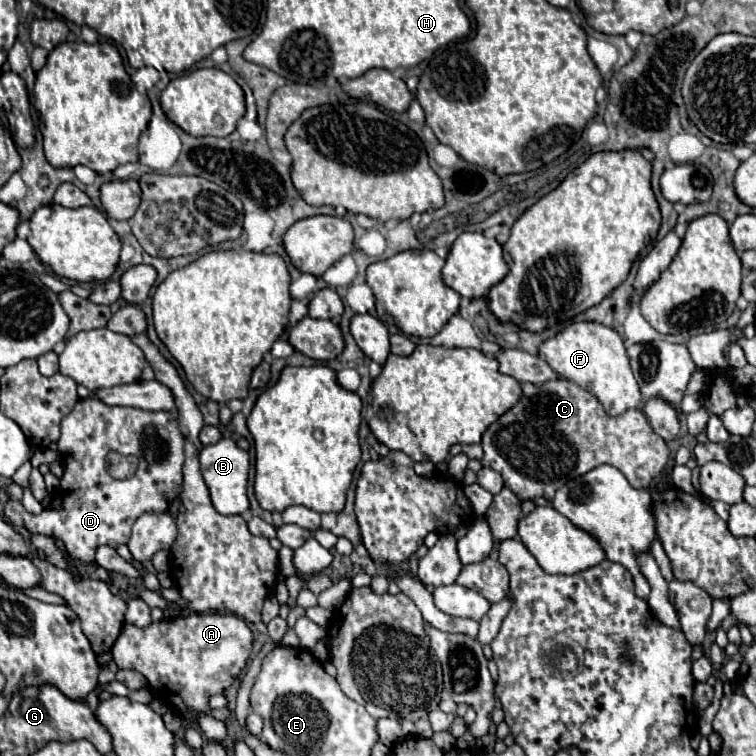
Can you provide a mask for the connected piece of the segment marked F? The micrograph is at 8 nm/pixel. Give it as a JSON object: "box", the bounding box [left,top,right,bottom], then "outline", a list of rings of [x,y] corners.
{"box":[539,320,641,416],"outline":[[[589,320],[571,322],[561,332],[547,338],[539,346],[539,354],[561,378],[593,392],[609,416],[619,416],[627,408],[637,408],[641,402],[641,392],[629,366],[625,342],[611,326]]]}

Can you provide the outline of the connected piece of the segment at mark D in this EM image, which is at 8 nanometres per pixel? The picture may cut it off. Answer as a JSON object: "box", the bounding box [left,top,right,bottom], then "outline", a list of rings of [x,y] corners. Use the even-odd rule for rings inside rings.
{"box":[3,398,185,562],"outline":[[[83,398],[75,404],[75,408],[63,418],[61,422],[61,438],[59,438],[59,456],[61,464],[65,468],[61,478],[61,506],[57,510],[43,508],[41,514],[31,514],[23,508],[21,502],[9,500],[3,506],[5,518],[15,528],[25,528],[31,534],[47,534],[65,544],[65,550],[83,562],[93,562],[93,554],[97,552],[97,546],[111,546],[117,548],[119,544],[127,544],[131,536],[131,528],[135,520],[141,514],[157,512],[165,514],[171,506],[171,502],[181,494],[183,490],[183,444],[185,438],[179,430],[179,422],[175,412],[147,412],[139,408],[125,408],[125,406],[109,406],[101,402],[99,398]],[[115,450],[125,456],[137,458],[137,470],[131,478],[117,480],[107,472],[105,456]]]}

